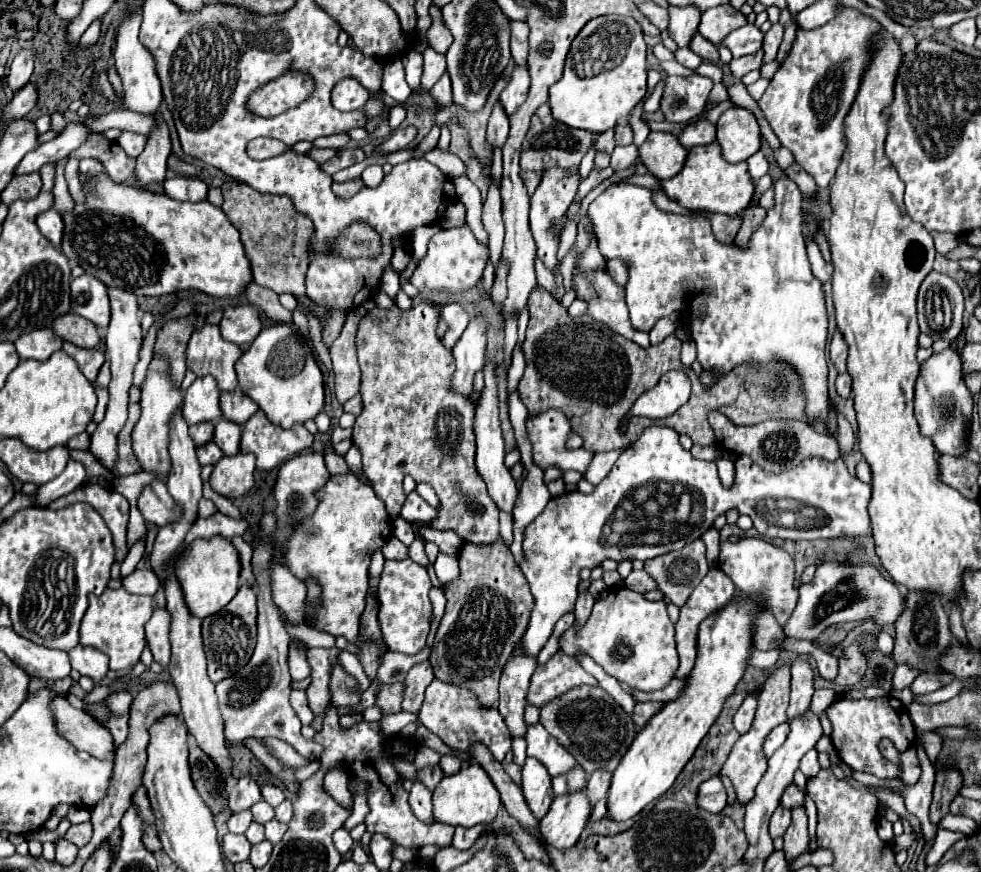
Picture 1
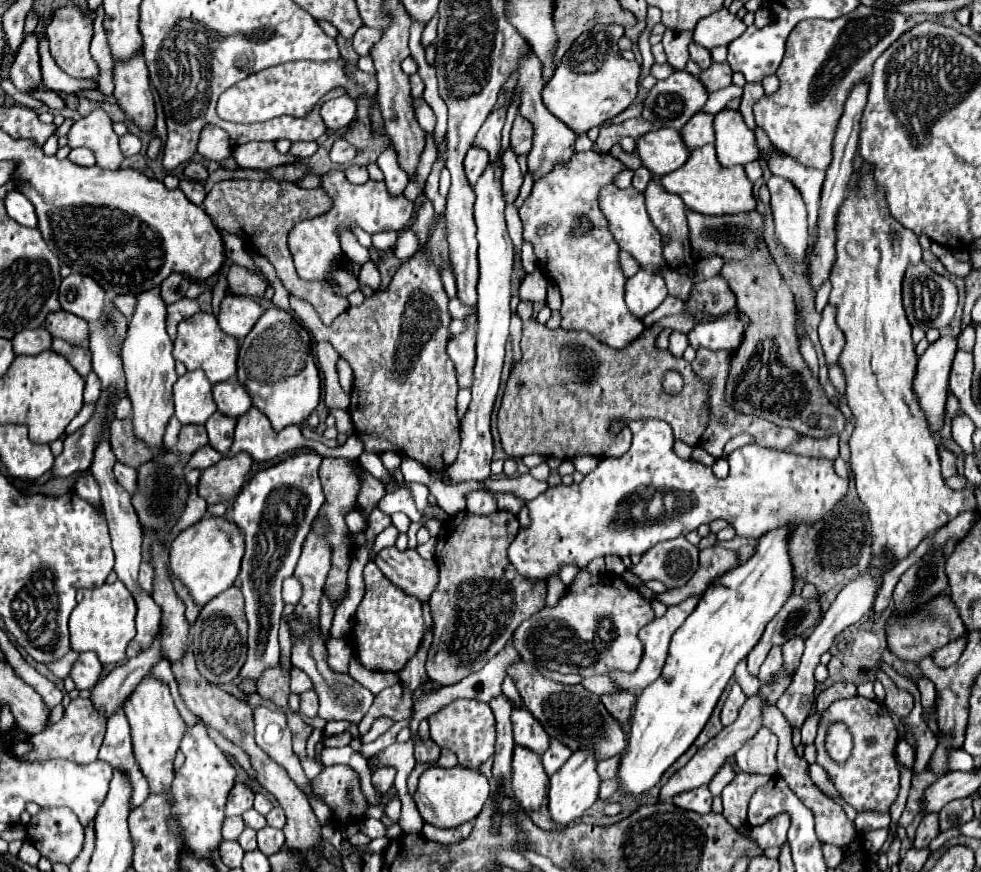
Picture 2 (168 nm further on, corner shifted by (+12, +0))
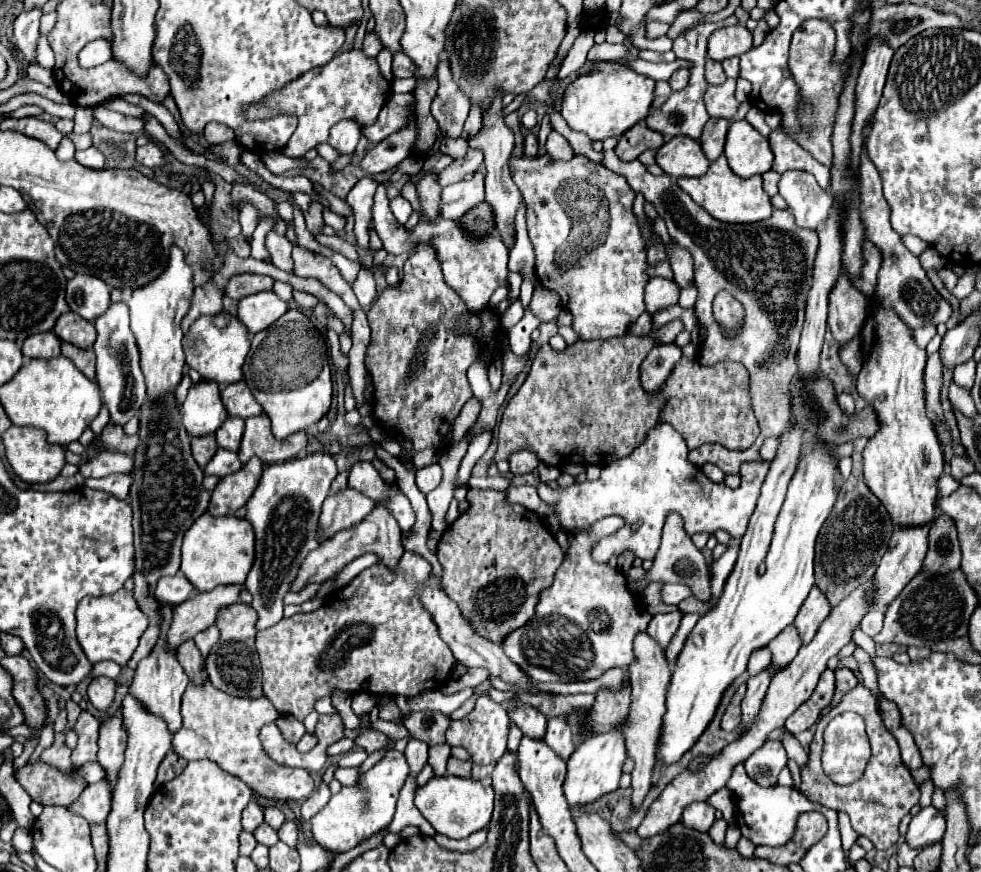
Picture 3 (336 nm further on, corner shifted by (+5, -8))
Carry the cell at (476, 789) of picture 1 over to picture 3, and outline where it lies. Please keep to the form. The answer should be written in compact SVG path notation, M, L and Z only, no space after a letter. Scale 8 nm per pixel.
M452 775L432 777L426 785L418 787L416 791L416 807L420 809L420 813L436 829L436 833L442 833L450 839L466 839L468 835L488 827L492 817L492 801L494 791L490 785Z

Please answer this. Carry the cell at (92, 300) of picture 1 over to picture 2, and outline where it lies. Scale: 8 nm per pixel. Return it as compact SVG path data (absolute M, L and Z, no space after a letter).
M71 273L61 281L59 303L63 311L73 313L87 323L95 323L103 317L105 291L89 275Z

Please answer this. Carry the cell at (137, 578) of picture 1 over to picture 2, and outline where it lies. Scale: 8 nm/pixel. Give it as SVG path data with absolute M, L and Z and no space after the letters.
M145 561L145 567L141 565L141 569L139 569L139 585L147 593L151 593L151 587L153 587L153 571L151 571L151 565L147 561Z

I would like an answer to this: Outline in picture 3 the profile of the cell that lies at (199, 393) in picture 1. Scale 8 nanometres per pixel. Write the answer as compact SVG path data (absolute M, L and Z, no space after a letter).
M200 381L190 387L188 397L182 405L186 431L196 435L212 435L216 433L228 417L220 401L220 389L214 381Z

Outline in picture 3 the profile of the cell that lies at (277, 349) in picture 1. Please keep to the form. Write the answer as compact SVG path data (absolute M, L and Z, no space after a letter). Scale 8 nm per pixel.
M290 309L276 323L262 329L252 337L252 349L246 357L244 381L250 387L256 401L264 407L264 413L272 421L272 433L276 439L284 439L296 431L318 423L330 409L332 403L332 371L330 371L330 351L324 335L316 329L308 315L298 309Z

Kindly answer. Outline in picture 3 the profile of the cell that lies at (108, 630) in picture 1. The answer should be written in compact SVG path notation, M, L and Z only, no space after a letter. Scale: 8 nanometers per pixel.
M118 589L112 595L102 595L102 597L86 596L76 609L76 635L78 641L90 659L90 663L100 663L100 661L116 661L118 665L126 665L128 659L132 657L134 649L138 647L140 635L148 627L148 617L146 613L140 611L134 593L126 589Z

